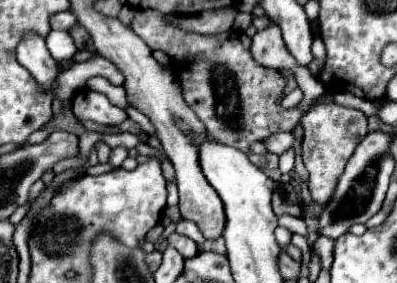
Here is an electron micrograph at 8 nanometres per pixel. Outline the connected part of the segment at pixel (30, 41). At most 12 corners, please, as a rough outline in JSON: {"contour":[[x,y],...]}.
{"contour":[[27,34],[17,60],[43,92],[55,86],[59,66],[41,36]]}

